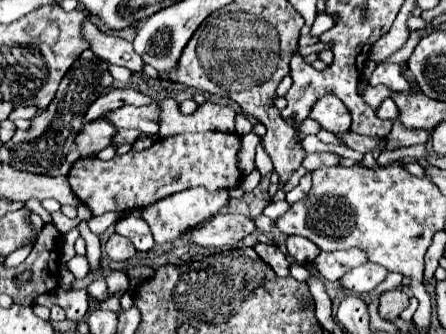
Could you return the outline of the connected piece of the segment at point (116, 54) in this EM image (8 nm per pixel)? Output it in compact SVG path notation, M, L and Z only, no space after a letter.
M88 20L88 24L84 24L84 38L90 40L90 48L92 48L92 52L96 56L108 60L110 64L126 66L126 68L130 68L138 76L144 74L144 62L134 52L132 42L128 42L124 38L102 34L90 20Z

